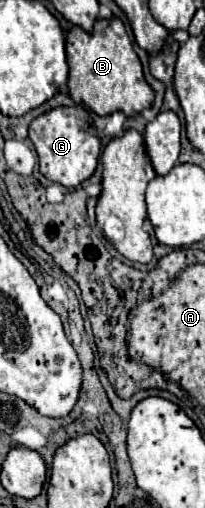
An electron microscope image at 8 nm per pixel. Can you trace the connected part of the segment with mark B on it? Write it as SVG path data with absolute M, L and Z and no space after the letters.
M99 18L91 34L73 26L65 36L65 52L69 64L69 96L75 102L85 104L91 112L107 116L121 110L127 116L135 116L153 104L153 90L143 76L141 60L119 18Z

